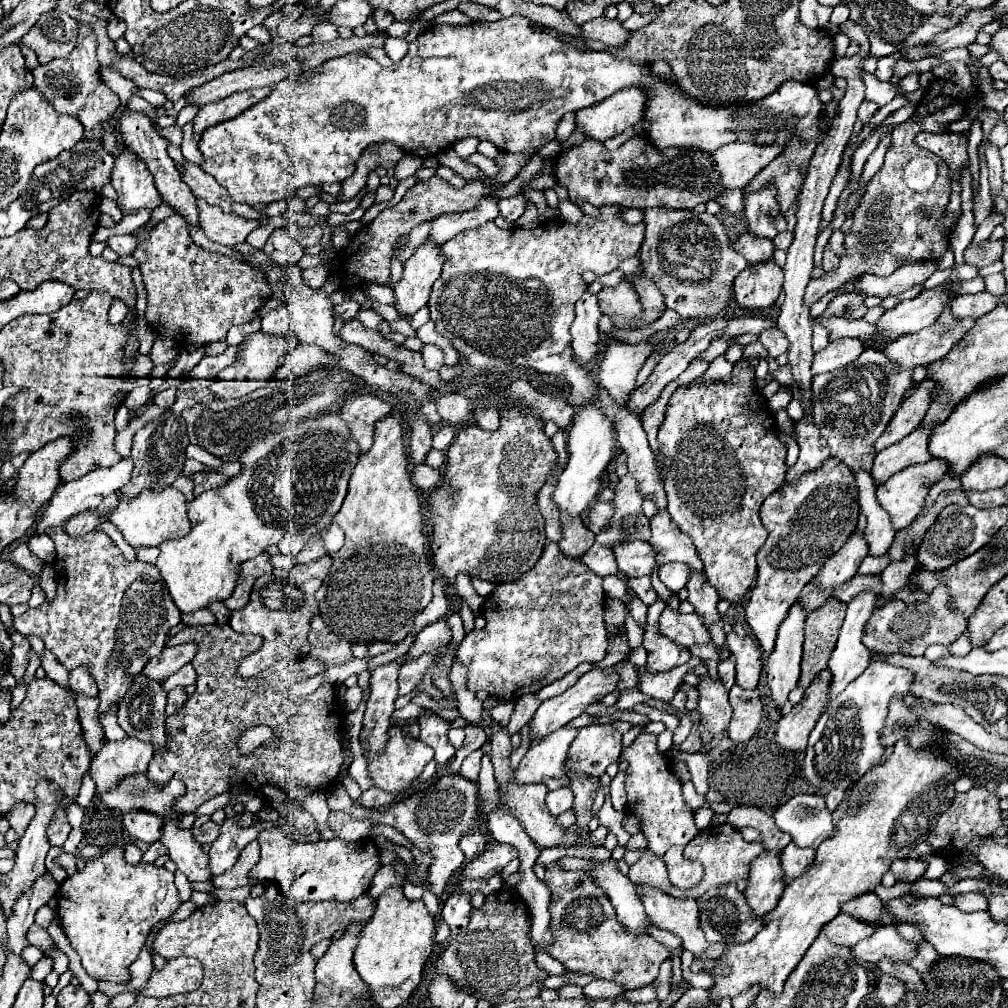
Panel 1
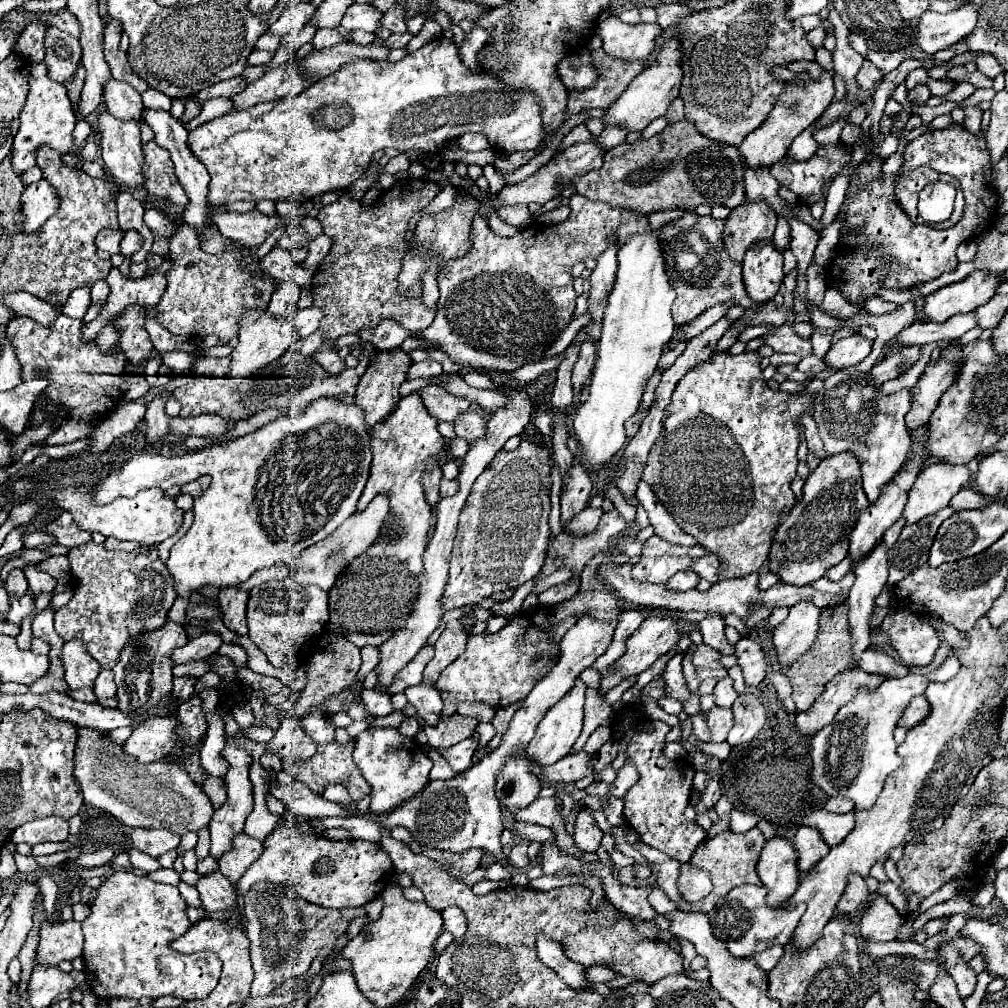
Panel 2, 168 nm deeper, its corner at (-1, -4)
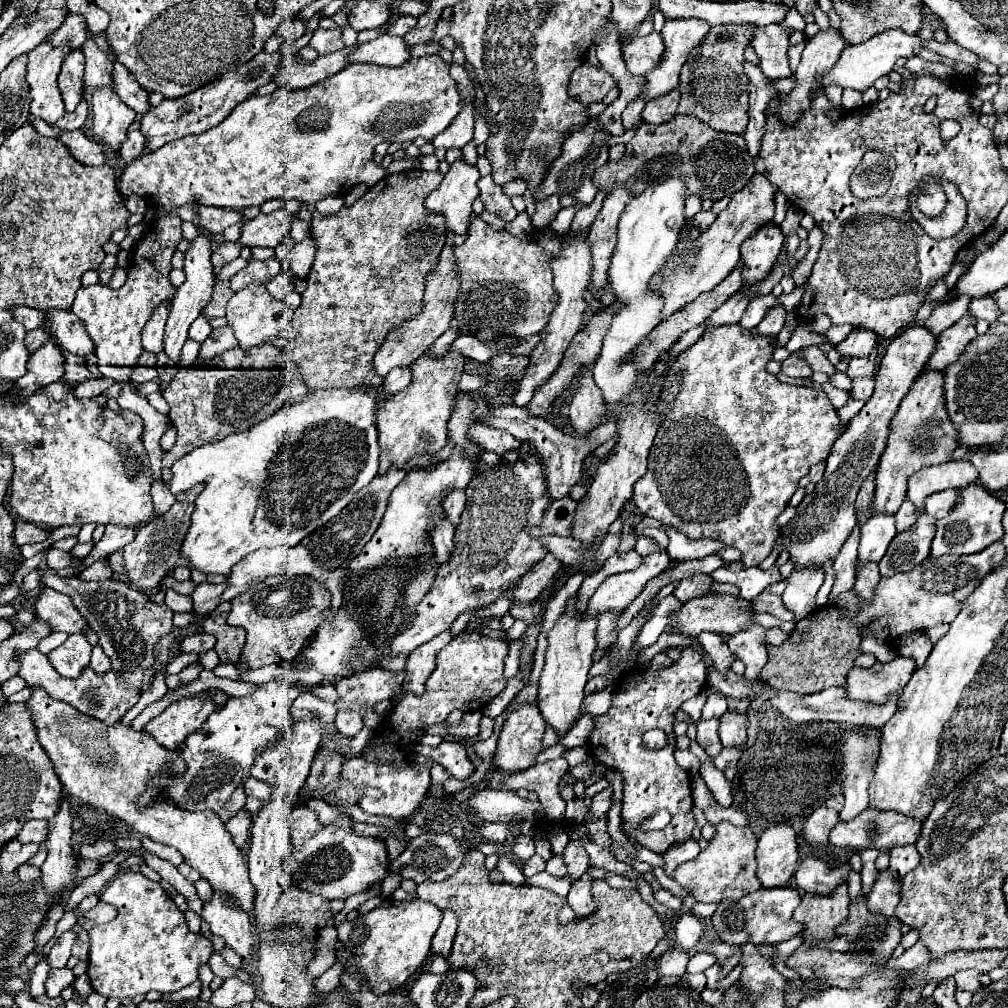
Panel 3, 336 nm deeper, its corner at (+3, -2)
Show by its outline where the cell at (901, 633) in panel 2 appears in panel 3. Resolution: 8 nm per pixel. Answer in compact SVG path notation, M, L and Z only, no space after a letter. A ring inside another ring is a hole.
M925 632L905 634L897 644L897 652L901 656L915 658L917 666L921 666L921 662L925 662L925 658L931 654L931 648L933 648L933 644Z

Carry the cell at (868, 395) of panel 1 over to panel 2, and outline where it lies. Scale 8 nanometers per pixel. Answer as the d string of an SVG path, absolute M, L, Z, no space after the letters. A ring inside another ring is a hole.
M835 372L815 394L813 406L813 418L819 426L819 436L825 444L825 452L829 456L853 452L853 456L861 464L863 490L869 502L877 500L877 496L881 494L881 486L893 480L911 450L911 436L903 420L911 408L909 390L903 388L893 394L881 394L879 388L881 386L875 386L863 376L853 378L853 374Z

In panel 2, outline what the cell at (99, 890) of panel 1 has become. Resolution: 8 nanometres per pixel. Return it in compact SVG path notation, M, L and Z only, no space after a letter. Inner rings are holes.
M129 870L113 872L101 886L97 888L97 898L91 902L91 914L81 922L85 946L85 974L91 992L97 998L159 998L159 996L175 996L183 1000L201 1000L209 996L209 992L217 986L221 974L221 962L213 952L197 952L197 954L179 954L169 948L169 942L191 926L187 918L187 904L181 898L177 886L151 882L145 876L137 876Z

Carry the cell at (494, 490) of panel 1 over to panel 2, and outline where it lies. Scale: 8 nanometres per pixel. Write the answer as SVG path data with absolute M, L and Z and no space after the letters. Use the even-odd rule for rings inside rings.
M523 440L515 450L501 450L489 468L475 480L459 516L459 530L451 552L449 580L443 592L443 610L479 604L493 592L519 588L539 574L549 544L549 490L551 452Z

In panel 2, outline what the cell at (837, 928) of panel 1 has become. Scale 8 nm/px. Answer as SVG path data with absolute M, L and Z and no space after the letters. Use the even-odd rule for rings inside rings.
M877 896L871 900L857 926L861 930L861 938L869 942L887 942L895 940L897 928L903 924L903 920L905 918L889 904L887 898Z

